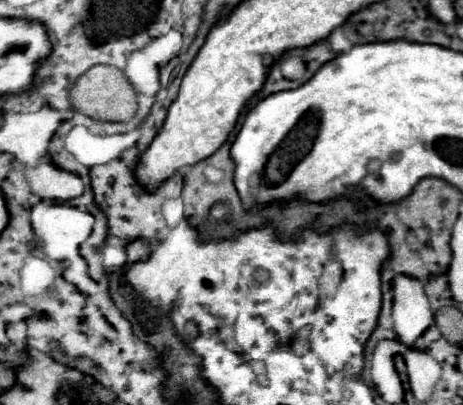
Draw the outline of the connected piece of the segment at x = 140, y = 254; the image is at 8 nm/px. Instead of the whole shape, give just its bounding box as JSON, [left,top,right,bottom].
[126,240,150,266]

